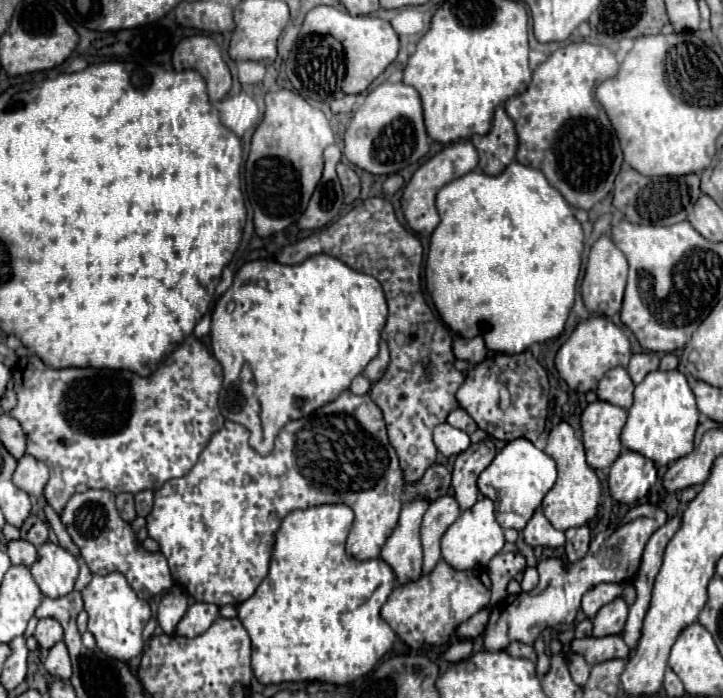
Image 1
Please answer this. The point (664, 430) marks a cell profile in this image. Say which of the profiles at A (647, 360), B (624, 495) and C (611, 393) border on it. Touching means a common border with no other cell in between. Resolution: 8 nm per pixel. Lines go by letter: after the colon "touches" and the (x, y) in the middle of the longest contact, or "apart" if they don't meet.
A: touches (646, 375)
B: touches (641, 455)
C: touches (632, 397)

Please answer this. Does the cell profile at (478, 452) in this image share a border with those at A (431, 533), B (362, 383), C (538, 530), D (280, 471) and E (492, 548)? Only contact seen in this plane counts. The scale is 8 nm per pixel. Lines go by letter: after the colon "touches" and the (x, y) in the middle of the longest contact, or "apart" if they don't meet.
A: touches (456, 500)
B: apart
C: apart
D: touches (450, 482)
E: touches (472, 505)

